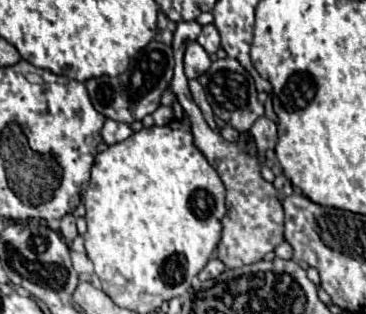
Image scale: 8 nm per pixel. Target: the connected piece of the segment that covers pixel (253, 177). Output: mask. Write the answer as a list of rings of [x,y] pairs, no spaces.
[[[182,21],[178,23],[176,31],[174,31],[174,41],[172,41],[172,49],[174,49],[174,79],[172,79],[172,89],[176,89],[176,97],[180,101],[180,105],[184,107],[184,111],[190,117],[192,123],[192,133],[194,133],[194,143],[196,147],[204,153],[204,157],[208,159],[208,163],[218,171],[222,183],[226,185],[226,217],[222,219],[222,239],[218,245],[218,259],[230,267],[242,267],[242,265],[250,265],[260,261],[268,251],[274,251],[282,241],[284,241],[284,211],[282,211],[282,203],[278,197],[278,191],[274,189],[272,183],[268,183],[262,175],[260,175],[260,161],[256,155],[250,155],[246,151],[246,143],[250,139],[250,135],[242,135],[242,151],[240,151],[240,143],[234,141],[226,141],[222,139],[222,135],[214,133],[208,123],[202,117],[202,111],[198,109],[198,105],[192,101],[190,91],[188,91],[188,79],[184,75],[184,67],[182,67],[182,57],[184,57],[184,45],[188,41],[194,41],[200,35],[200,25],[196,21]]]

